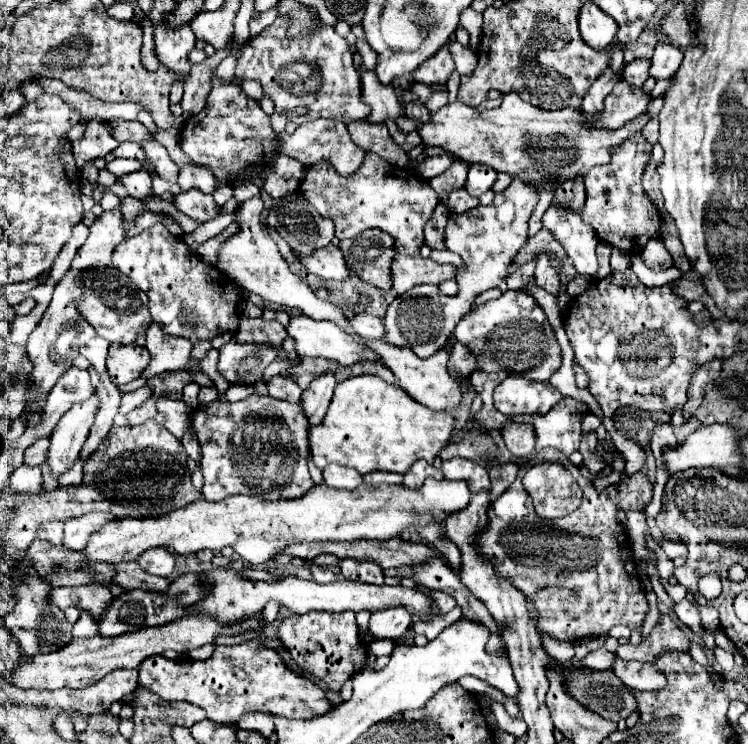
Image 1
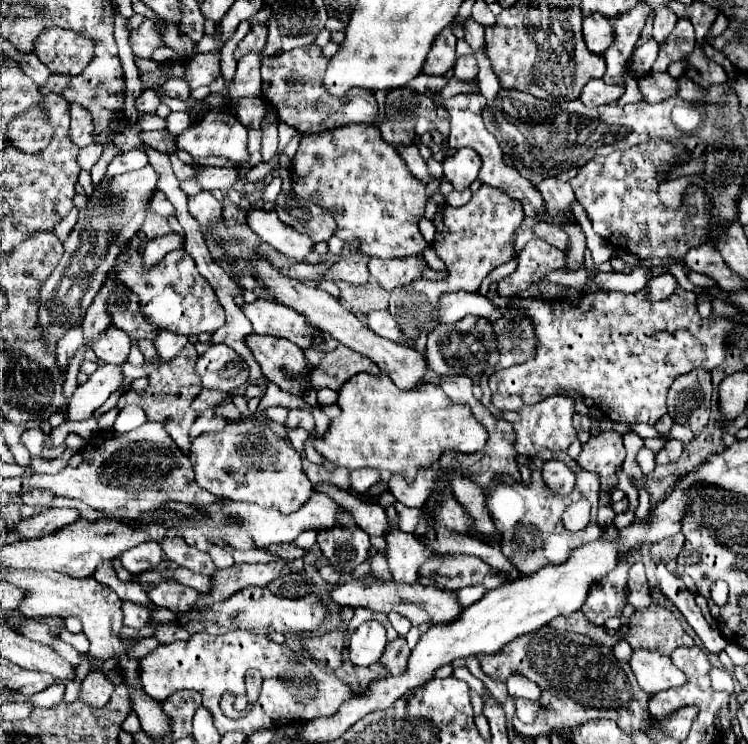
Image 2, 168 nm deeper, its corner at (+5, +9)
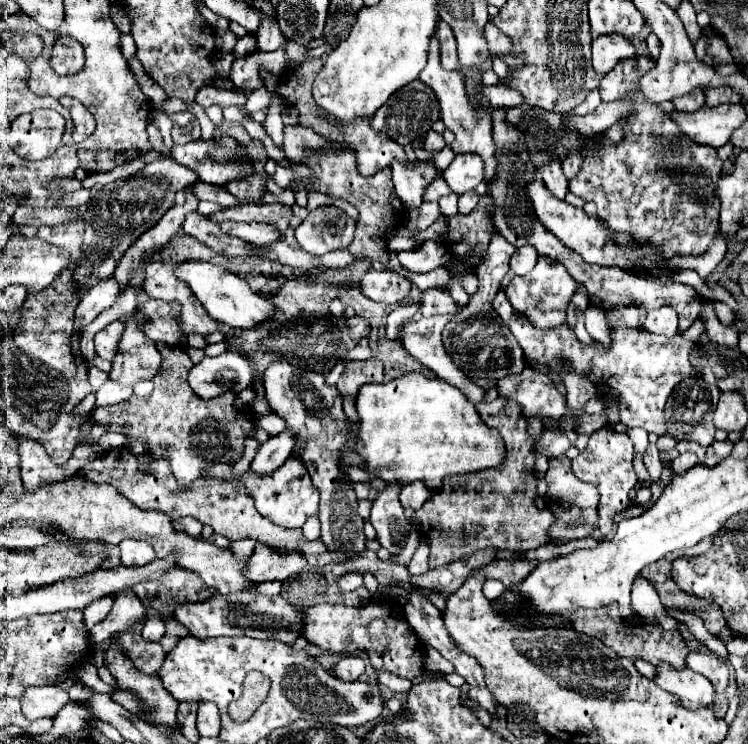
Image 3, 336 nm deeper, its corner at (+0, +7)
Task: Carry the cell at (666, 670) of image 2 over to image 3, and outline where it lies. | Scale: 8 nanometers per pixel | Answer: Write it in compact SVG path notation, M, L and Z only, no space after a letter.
M658 665L656 685L678 695L682 707L686 707L690 711L696 711L702 707L712 707L714 699L716 699L716 691L714 691L712 683L704 675L694 673L690 669L674 671L674 669L668 669L666 665Z

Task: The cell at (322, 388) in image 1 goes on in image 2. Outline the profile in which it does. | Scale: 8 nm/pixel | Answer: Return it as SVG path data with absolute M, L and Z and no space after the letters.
M291 409L289 411L289 417L287 417L287 425L289 427L295 427L295 425L301 425L303 429L311 431L315 427L315 419L311 415L311 409Z

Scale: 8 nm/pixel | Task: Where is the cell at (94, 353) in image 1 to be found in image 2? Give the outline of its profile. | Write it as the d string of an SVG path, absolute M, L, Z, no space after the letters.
M107 281L103 285L103 289L97 293L97 297L93 299L93 305L87 309L85 321L81 325L87 347L91 347L91 343L97 341L99 335L111 325L109 315L107 315L107 295L109 295L111 289L113 289L113 285L111 285L111 281Z

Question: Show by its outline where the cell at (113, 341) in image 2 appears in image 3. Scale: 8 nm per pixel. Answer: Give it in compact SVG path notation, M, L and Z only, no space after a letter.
M114 321L114 323L108 323L102 331L96 333L94 343L96 343L96 353L98 353L98 357L108 359L108 361L114 359L114 355L116 355L116 345L118 345L118 339L120 339L120 333L122 333L122 331L124 331L124 323Z

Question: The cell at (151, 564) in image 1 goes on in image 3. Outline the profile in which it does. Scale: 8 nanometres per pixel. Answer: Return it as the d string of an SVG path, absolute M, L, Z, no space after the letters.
M126 539L118 547L122 553L122 565L126 565L126 567L142 567L148 561L156 559L156 555L152 553L152 547L146 541Z

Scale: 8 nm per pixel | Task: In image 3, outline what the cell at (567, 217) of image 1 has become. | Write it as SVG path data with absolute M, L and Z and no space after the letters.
M550 161L548 165L542 167L540 171L540 179L546 183L548 191L554 195L554 197L564 197L566 191L568 191L568 179L564 177L562 173L562 167L560 167L560 161Z

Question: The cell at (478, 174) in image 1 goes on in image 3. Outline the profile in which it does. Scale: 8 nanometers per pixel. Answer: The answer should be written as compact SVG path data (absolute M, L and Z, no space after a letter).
M474 153L456 155L448 169L442 171L442 177L456 195L474 191L484 181L484 163Z

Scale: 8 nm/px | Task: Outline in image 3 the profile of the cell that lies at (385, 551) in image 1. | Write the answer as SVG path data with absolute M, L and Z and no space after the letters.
M496 559L490 565L482 567L482 573L488 579L498 579L504 583L504 587L514 587L518 583L522 583L530 571L538 565L538 561L528 561L528 559L520 559L520 561L504 561L504 559Z

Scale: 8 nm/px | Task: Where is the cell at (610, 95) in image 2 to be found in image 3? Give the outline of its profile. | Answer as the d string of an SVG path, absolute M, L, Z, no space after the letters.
M594 89L592 93L588 93L588 97L586 97L572 113L574 113L574 115L588 115L588 113L592 113L600 103L602 103L602 101L600 101L600 93L598 93L598 89Z

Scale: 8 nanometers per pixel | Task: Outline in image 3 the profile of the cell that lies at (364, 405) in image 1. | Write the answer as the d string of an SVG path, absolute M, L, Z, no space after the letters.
M406 373L380 385L364 385L356 401L360 429L356 449L368 463L368 471L386 483L424 481L438 491L444 477L476 473L500 467L506 447L500 433L488 427L476 407L442 379L428 379L422 373Z

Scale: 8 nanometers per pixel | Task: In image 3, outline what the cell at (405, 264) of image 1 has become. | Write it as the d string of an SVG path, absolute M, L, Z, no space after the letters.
M370 269L360 281L360 291L372 301L394 305L410 293L410 281L394 271Z

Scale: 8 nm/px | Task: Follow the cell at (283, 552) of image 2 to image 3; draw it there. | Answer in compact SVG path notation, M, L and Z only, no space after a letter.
M146 453L138 455L138 469L134 473L134 479L130 483L124 483L124 479L120 477L116 485L116 489L128 497L136 507L150 511L164 511L166 515L170 515L172 519L178 517L196 517L200 523L210 525L214 529L214 533L226 537L228 541L238 541L238 539L256 539L258 543L266 543L266 545L276 545L278 549L300 549L306 559L308 565L328 565L328 563L340 563L346 561L350 555L348 553L340 553L340 551L330 551L320 539L316 541L308 541L302 535L302 529L282 529L278 525L274 525L272 521L268 521L266 517L262 517L256 507L254 507L254 497L246 491L246 487L240 481L220 481L220 479L206 479L206 485L194 487L194 489L182 489L174 477L172 471L168 469L168 461L152 461Z

